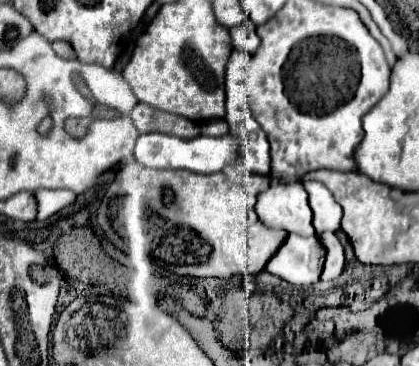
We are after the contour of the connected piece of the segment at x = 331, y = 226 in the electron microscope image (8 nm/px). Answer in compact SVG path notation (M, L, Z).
M308 180L304 182L304 188L308 190L308 200L314 212L314 228L318 234L322 232L336 232L340 230L340 220L342 220L342 208L334 200L334 196L326 190L324 184Z

